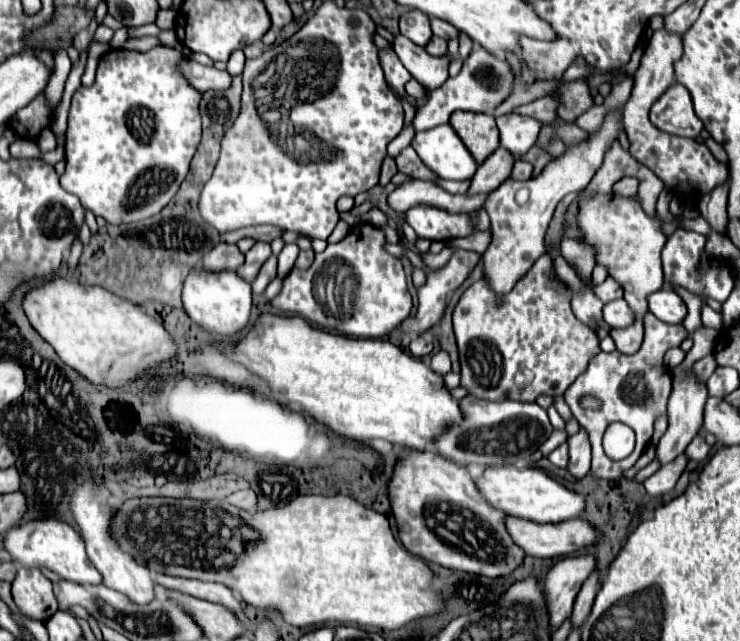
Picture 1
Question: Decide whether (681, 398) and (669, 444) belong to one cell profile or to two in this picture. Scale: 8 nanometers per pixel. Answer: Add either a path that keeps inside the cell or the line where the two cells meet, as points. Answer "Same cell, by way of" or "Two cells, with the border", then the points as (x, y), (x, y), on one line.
Same cell, by way of (680, 421)

